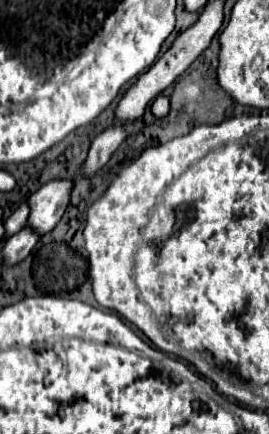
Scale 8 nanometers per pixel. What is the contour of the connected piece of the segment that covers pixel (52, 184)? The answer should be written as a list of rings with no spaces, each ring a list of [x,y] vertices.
[[[59,179],[59,181],[49,181],[39,191],[35,191],[29,197],[29,209],[31,209],[27,219],[29,229],[39,231],[41,235],[55,229],[55,225],[61,221],[67,209],[71,189],[73,183],[69,183],[69,179]]]

